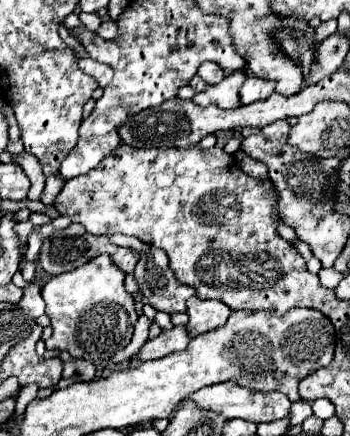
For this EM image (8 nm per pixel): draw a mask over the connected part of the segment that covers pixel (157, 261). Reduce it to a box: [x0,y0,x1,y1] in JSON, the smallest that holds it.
[133,246,195,314]

